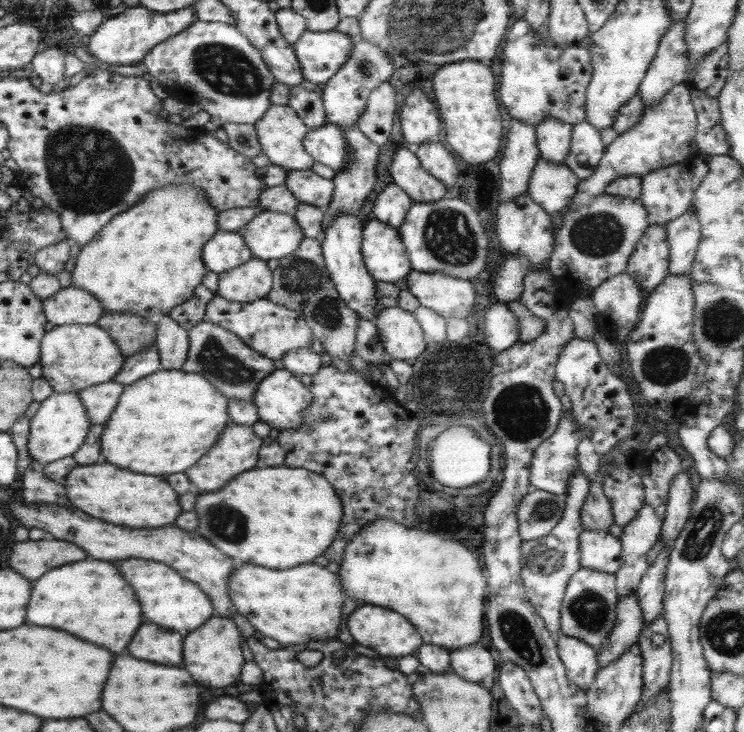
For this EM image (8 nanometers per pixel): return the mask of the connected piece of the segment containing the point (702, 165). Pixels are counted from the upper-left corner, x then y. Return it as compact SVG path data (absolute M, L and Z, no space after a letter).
M697 150L695 155L666 168L658 168L641 178L640 200L648 210L649 225L664 225L692 206L694 192L708 175L711 155Z

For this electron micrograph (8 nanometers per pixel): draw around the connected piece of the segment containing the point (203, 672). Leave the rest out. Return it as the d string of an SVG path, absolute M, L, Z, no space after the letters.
M215 614L200 628L196 628L196 632L190 632L184 638L184 668L192 674L194 680L212 688L230 686L234 680L238 680L245 662L240 650L240 640L240 632L233 620Z

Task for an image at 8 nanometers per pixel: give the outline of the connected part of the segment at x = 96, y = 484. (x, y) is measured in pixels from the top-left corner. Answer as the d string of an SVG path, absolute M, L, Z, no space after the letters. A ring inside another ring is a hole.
M114 464L78 465L64 478L63 484L72 506L88 512L90 516L128 528L160 528L173 524L182 512L178 494L166 480L128 472Z

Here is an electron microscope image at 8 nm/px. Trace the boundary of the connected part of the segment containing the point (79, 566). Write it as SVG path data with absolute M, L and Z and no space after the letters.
M79 560L74 564L68 563L52 568L39 578L40 580L36 579L36 584L32 588L32 600L28 602L28 624L60 628L60 630L72 632L74 636L80 636L82 640L88 640L92 644L100 644L112 652L122 652L144 620L142 606L140 606L132 586L128 586L122 572L110 562Z

